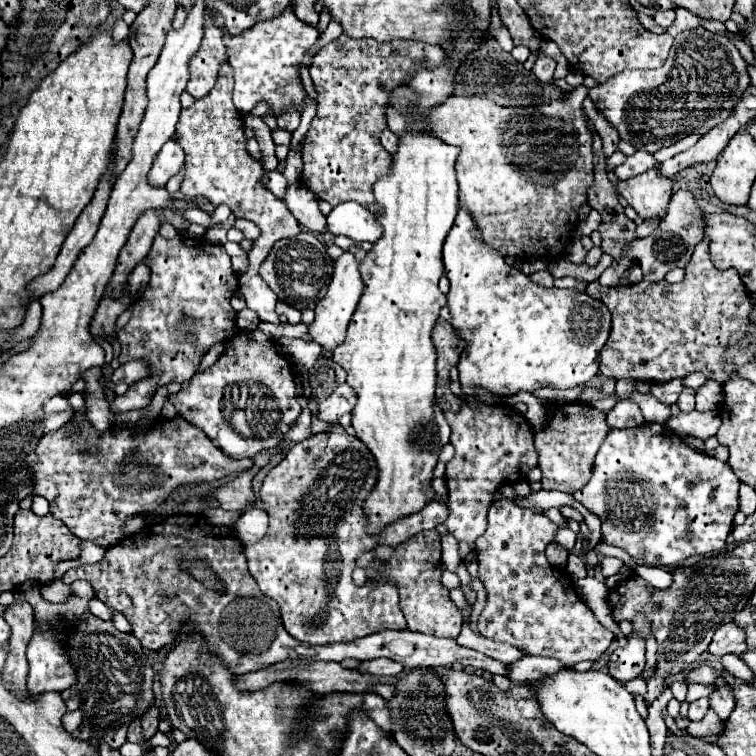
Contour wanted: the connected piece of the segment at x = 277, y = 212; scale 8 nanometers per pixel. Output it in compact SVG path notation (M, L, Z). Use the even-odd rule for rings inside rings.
M228 62L222 64L220 72L218 72L218 80L216 80L216 86L212 88L212 92L202 98L202 100L196 100L192 108L186 108L180 112L180 120L176 124L176 134L174 138L180 142L184 154L186 154L186 166L184 166L184 180L180 184L180 192L184 196L188 196L190 200L196 198L196 196L206 196L214 206L220 206L220 204L226 204L232 214L236 218L246 218L250 222L254 222L260 230L262 230L262 236L253 241L252 249L248 252L249 267L246 274L240 276L240 292L244 294L246 298L246 304L250 310L254 310L262 322L272 322L272 324L280 324L278 322L278 314L274 310L276 306L276 296L274 292L270 292L268 284L258 276L258 270L260 270L260 264L266 259L272 246L282 240L282 238L294 238L298 232L300 232L300 224L298 220L290 214L290 210L286 208L286 204L282 200L278 200L260 180L262 180L262 164L258 160L254 160L248 150L246 150L246 136L244 136L244 122L242 122L242 114L234 108L232 104L232 88L234 88L234 72L232 72L232 66Z

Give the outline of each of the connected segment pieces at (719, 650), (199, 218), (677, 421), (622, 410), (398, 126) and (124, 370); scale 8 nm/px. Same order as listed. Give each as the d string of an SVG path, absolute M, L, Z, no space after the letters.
M726 624L718 628L714 640L708 648L708 654L724 656L724 654L742 654L746 650L746 632L736 624Z
M193 206L184 211L184 217L186 220L192 223L204 225L207 228L213 227L211 215L203 212L201 209Z
M680 412L676 418L670 418L666 426L674 430L676 434L690 434L700 440L708 440L710 436L716 436L718 428L722 424L722 418L718 412Z
M620 400L614 404L612 410L606 412L606 422L612 430L622 430L622 428L632 428L644 424L644 416L632 400Z
M393 106L385 108L388 128L398 137L406 127L405 117Z
M134 360L134 362L128 362L128 364L120 366L120 368L116 368L110 380L112 380L114 384L118 384L118 382L134 384L136 380L144 378L146 374L148 374L148 364L146 364L146 362L138 362L138 360Z

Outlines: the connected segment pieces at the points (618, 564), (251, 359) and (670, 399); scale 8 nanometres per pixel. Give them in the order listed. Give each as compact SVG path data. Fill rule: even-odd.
M604 558L602 564L600 564L600 570L606 578L612 576L612 574L618 574L620 568L622 568L622 560L618 560L618 558Z
M240 330L228 340L224 340L224 352L210 368L206 368L204 372L196 372L190 378L190 386L182 388L178 394L170 394L168 400L176 406L180 416L184 416L190 424L202 428L206 436L226 456L252 458L262 450L274 448L290 430L294 420L300 416L292 366L284 356L278 354L276 348L278 346L274 344L274 340L266 338L260 330L252 330L252 332Z
M670 380L670 384L652 384L652 396L666 406L672 406L682 392L682 380Z

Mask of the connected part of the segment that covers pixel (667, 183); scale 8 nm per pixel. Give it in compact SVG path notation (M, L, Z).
M650 168L646 174L622 182L620 192L642 220L664 220L672 198L672 180L662 176L658 168Z

